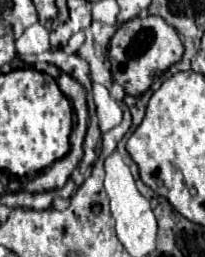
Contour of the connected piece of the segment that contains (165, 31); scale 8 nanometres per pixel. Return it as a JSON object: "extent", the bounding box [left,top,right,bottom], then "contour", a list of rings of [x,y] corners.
{"extent":[110,17,184,95],"contour":[[[136,17],[118,27],[110,41],[110,59],[112,59],[112,77],[118,85],[124,87],[128,95],[142,95],[150,85],[174,63],[182,59],[184,47],[178,37],[178,31],[170,27],[162,17]]]}

